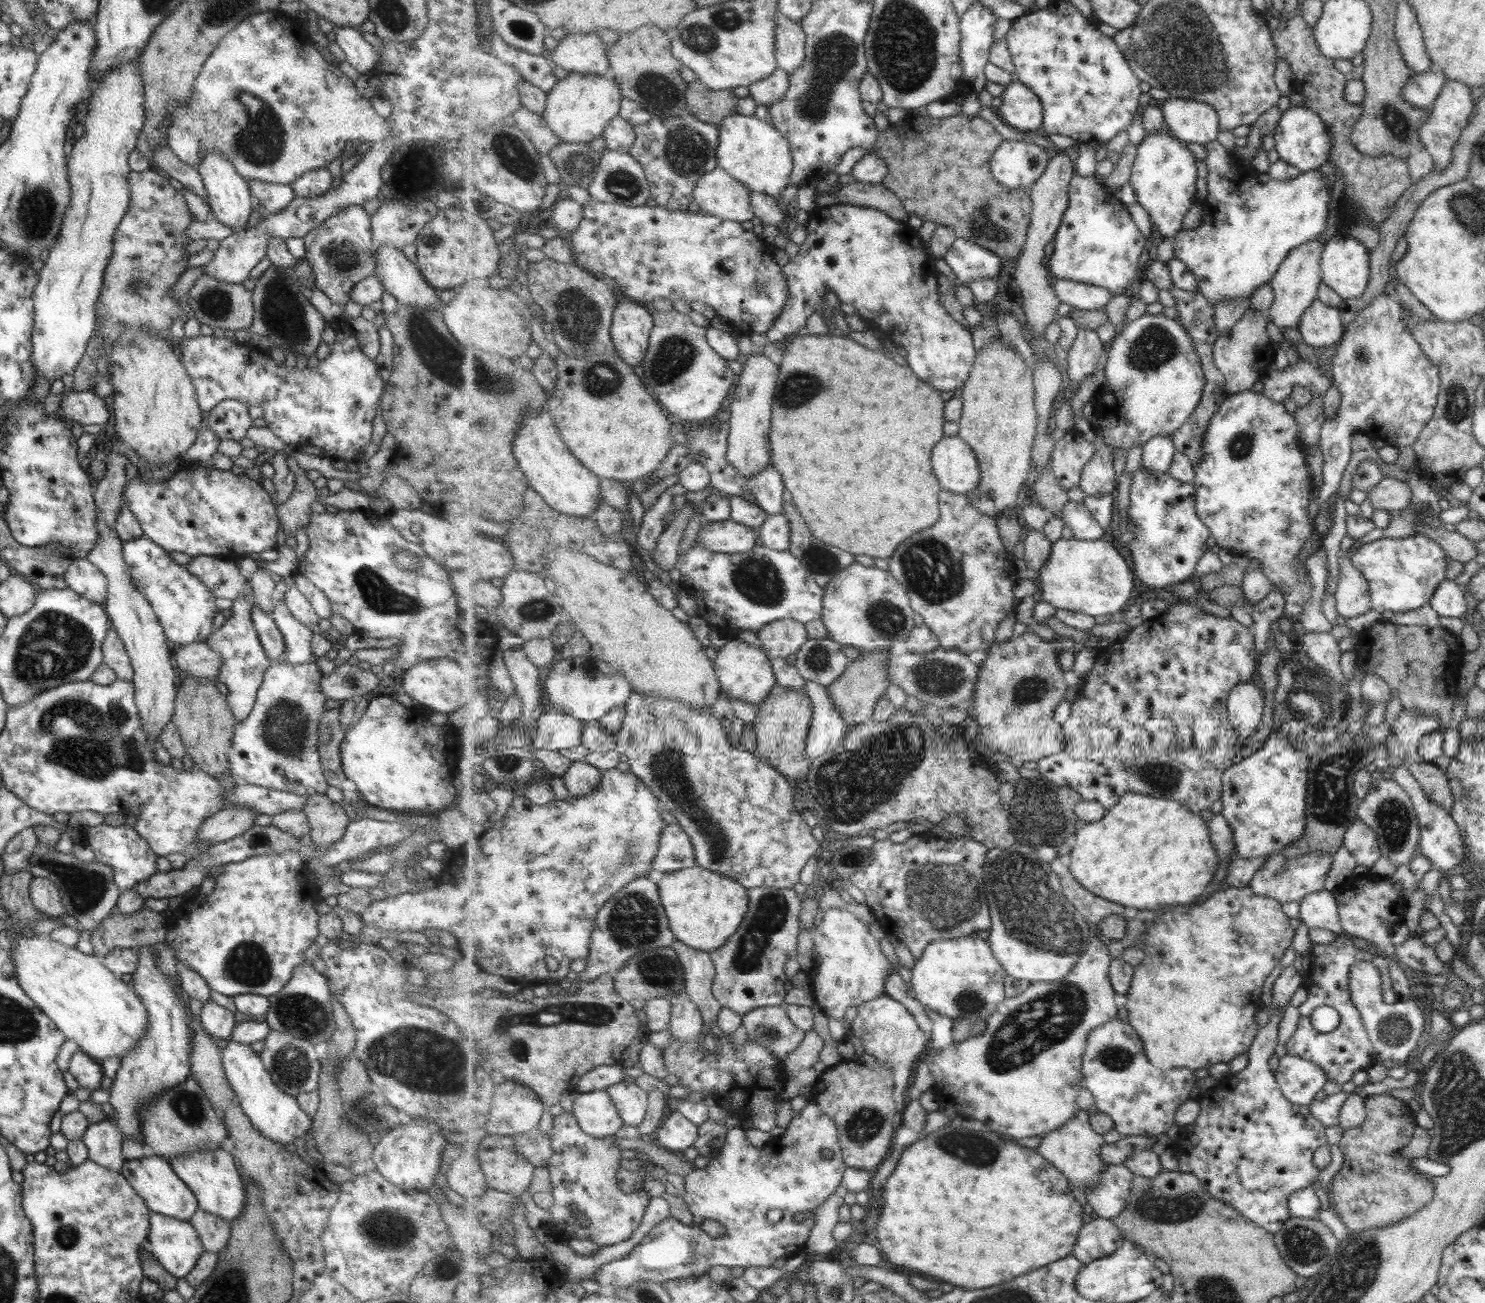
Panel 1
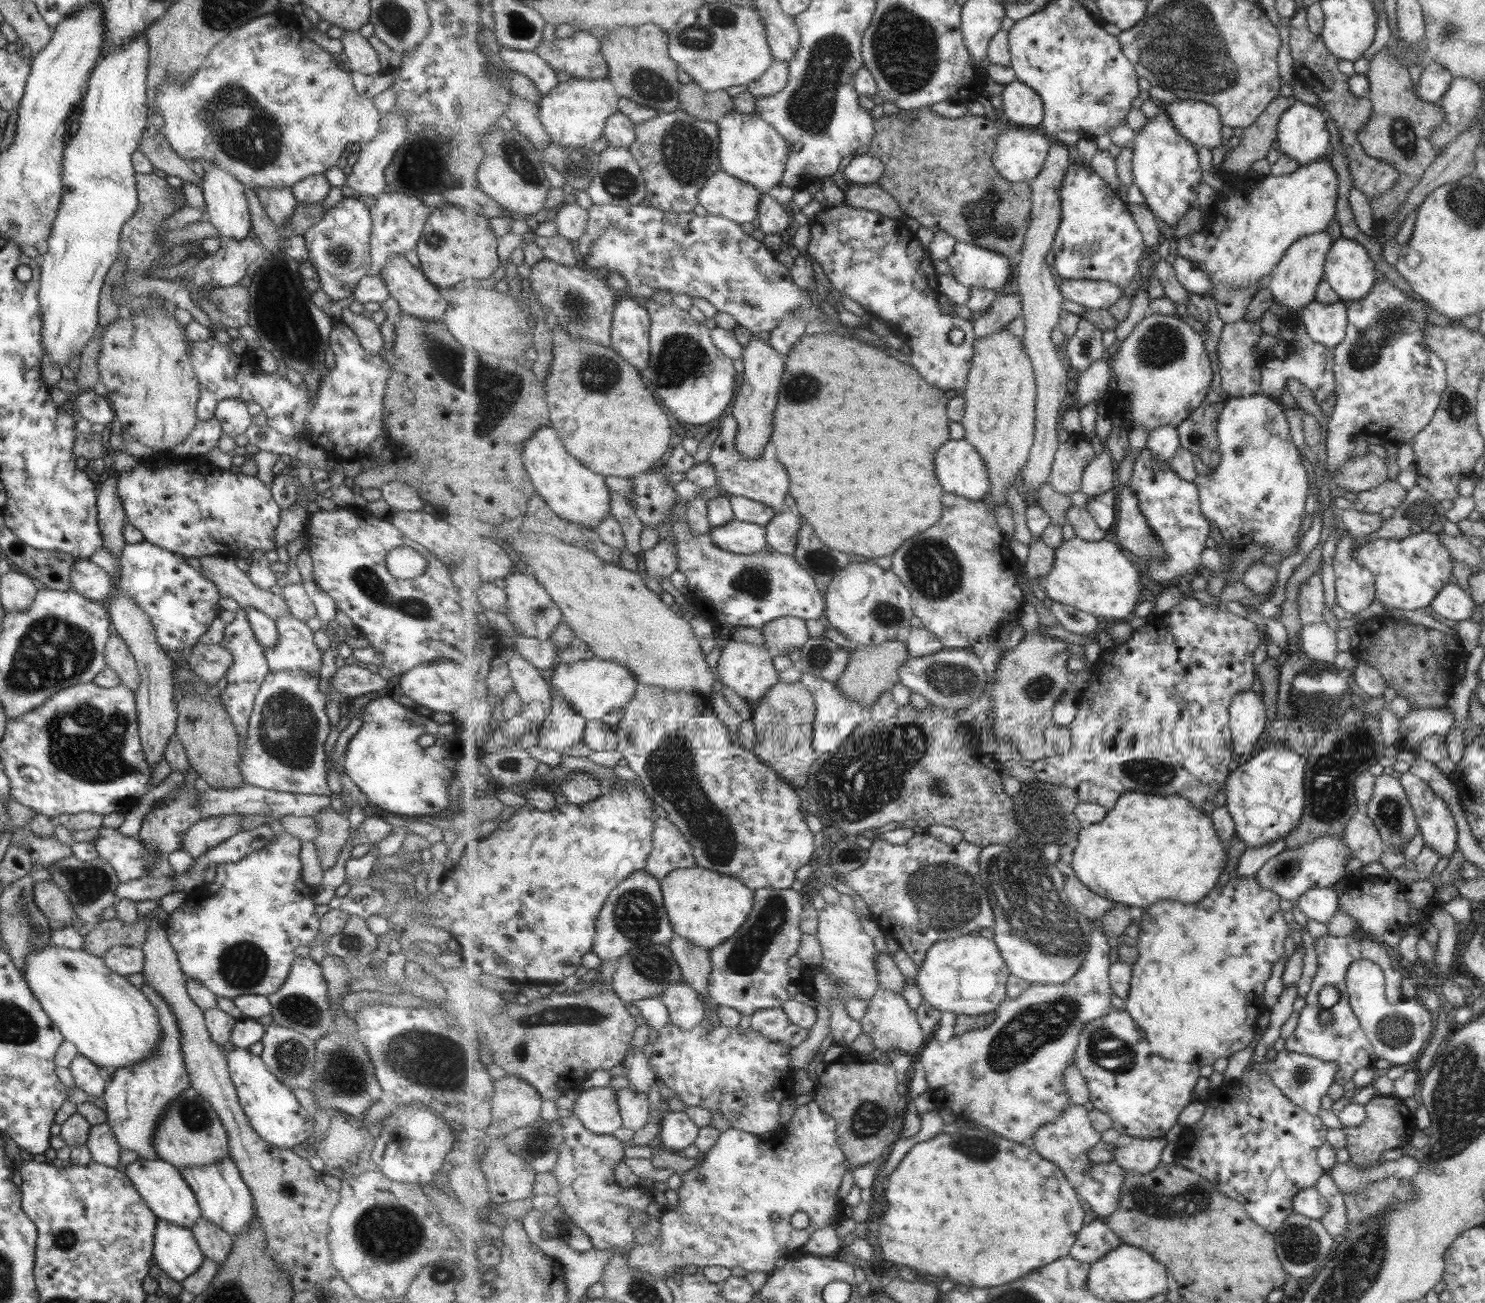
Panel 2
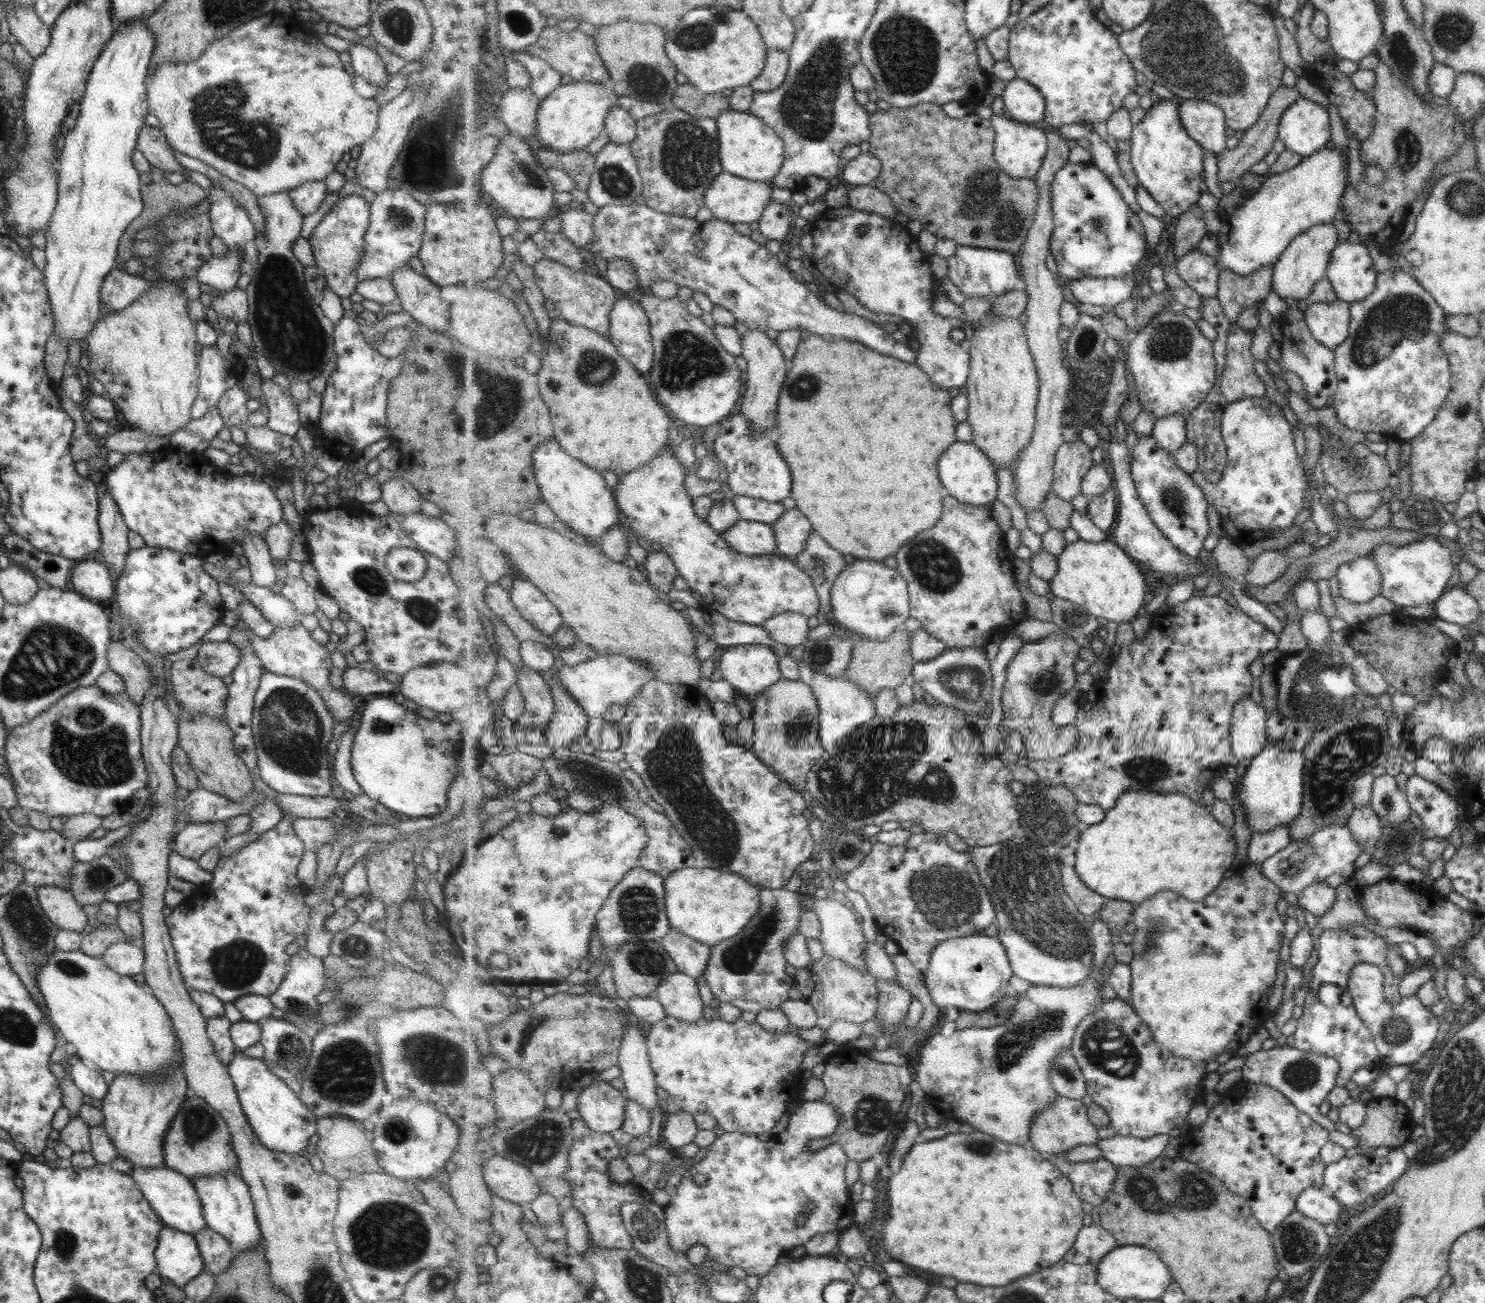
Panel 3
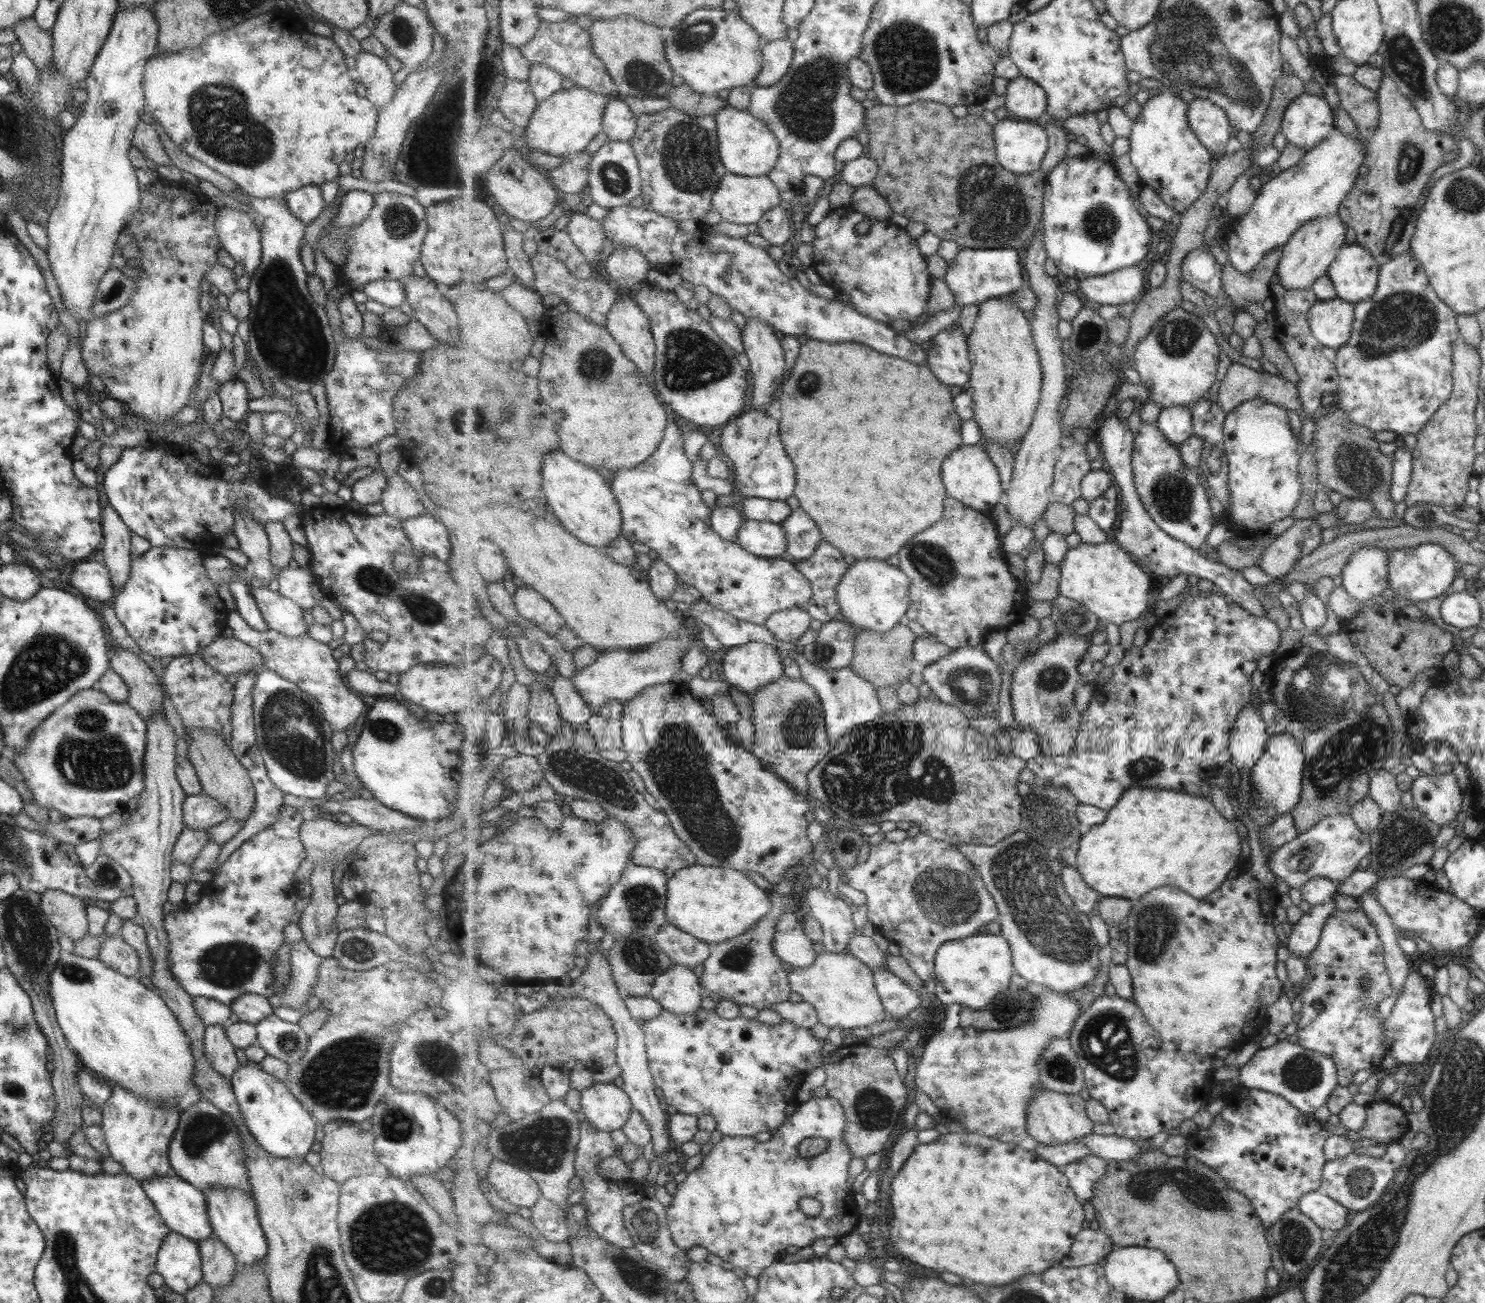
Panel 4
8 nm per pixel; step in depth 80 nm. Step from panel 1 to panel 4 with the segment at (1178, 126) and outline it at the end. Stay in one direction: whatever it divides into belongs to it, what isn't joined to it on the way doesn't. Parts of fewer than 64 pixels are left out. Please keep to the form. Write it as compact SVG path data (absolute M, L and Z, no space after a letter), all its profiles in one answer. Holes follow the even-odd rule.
M1196 98L1189 103L1191 130L1214 154L1226 153L1227 143L1232 137L1232 127L1227 112L1211 100Z

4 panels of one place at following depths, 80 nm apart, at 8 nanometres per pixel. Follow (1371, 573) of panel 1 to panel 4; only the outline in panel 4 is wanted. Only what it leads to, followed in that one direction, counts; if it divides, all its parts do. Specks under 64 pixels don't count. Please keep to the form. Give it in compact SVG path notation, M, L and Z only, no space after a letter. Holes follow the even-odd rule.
M1425 543L1400 550L1387 549L1387 588L1393 591L1395 599L1425 602L1441 597L1444 592L1450 591L1449 585L1458 569L1458 563L1451 554L1437 544Z

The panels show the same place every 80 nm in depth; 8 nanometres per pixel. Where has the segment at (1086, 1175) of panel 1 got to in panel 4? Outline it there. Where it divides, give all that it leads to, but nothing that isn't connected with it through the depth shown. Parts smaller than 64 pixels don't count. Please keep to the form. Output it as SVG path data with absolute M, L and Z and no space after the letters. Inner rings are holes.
M1046 1088L1037 1093L1028 1108L1028 1133L1039 1145L1083 1143L1083 1139L1094 1132L1094 1122L1087 1112L1087 1101L1081 1096L1057 1093Z

